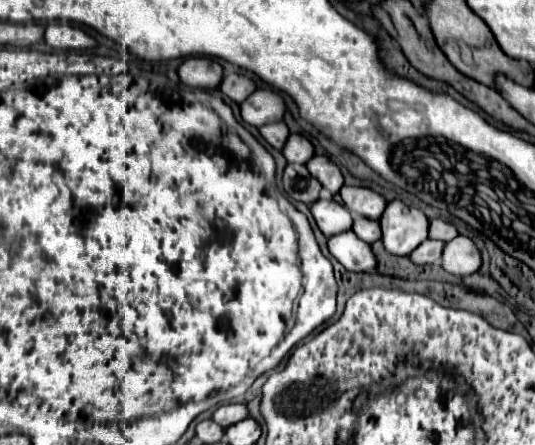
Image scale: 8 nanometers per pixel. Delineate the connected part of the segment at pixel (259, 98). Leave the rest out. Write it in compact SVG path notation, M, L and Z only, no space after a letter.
M256 89L240 105L240 115L248 125L262 127L266 123L274 123L274 121L280 121L284 117L284 103L274 91Z

